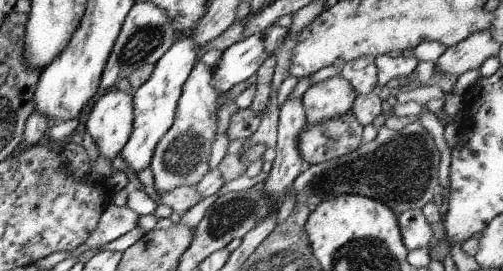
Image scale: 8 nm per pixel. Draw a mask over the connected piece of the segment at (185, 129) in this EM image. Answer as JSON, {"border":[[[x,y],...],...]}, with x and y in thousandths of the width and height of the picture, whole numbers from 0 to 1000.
{"border":[[[396,225],[382,251],[360,321],[342,461],[314,517],[296,601],[306,664],[306,697],[312,716],[318,705],[334,705],[358,686],[386,683],[412,635],[417,531],[425,517],[425,487],[431,480],[425,373],[433,351],[419,325],[421,266],[423,251]]]}

